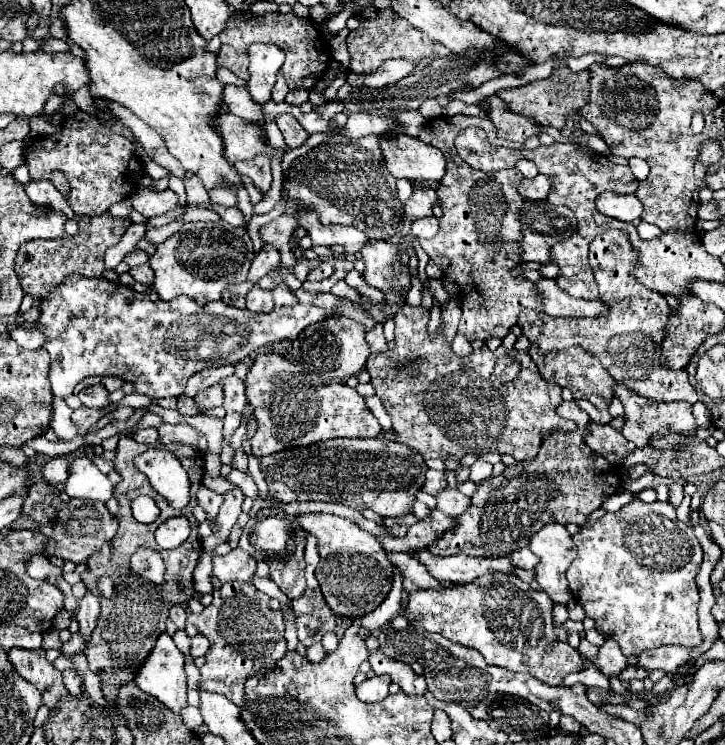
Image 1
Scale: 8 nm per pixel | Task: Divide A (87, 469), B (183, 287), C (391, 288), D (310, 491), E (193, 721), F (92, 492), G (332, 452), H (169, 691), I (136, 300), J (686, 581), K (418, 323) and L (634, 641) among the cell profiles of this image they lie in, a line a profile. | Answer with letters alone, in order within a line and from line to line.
A F
B
C
D G
E
H
I
J L
K

